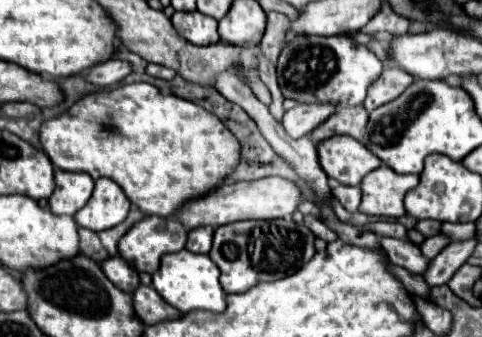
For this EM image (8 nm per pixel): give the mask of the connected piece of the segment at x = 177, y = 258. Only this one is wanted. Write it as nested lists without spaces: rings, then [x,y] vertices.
[[[180,250],[174,254],[164,254],[160,270],[152,274],[152,284],[156,292],[174,308],[180,312],[190,312],[190,310],[208,310],[208,312],[224,312],[226,302],[224,302],[224,290],[220,286],[220,270],[218,266],[210,260],[208,254],[194,254],[188,250]]]

